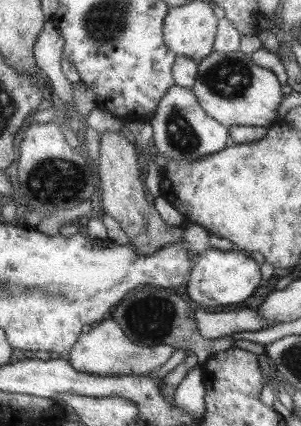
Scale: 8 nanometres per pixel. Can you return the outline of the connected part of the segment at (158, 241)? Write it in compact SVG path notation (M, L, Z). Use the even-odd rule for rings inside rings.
M103 131L99 136L95 170L100 180L101 208L104 213L118 222L129 239L128 245L136 253L154 253L165 245L179 244L183 238L181 226L168 225L144 199L144 187L136 163L136 149L128 143L128 139L116 135L116 132Z

